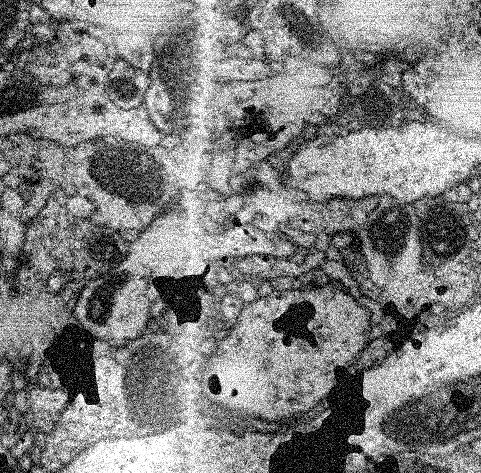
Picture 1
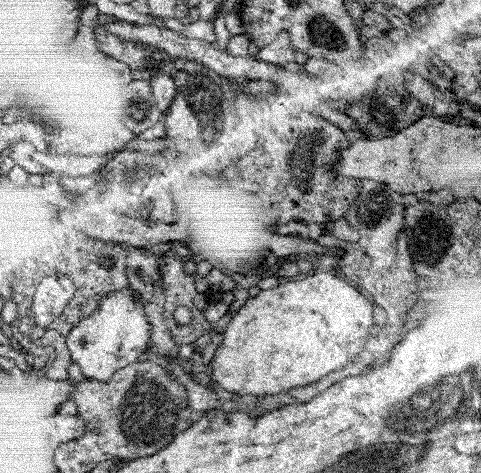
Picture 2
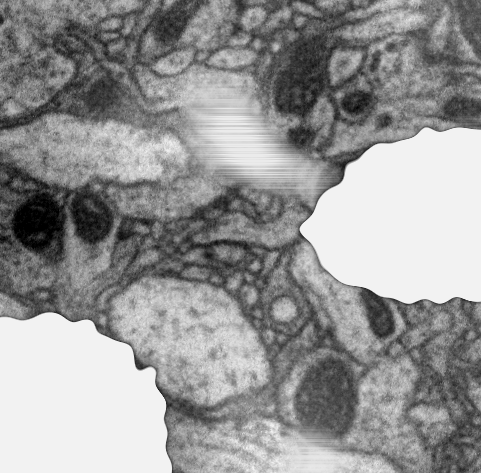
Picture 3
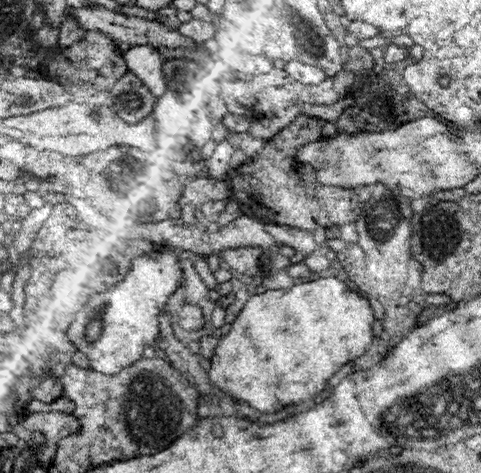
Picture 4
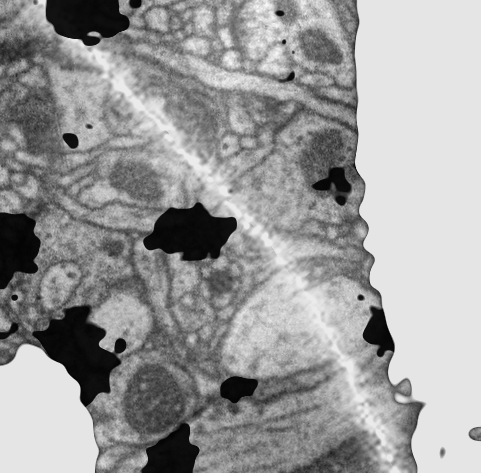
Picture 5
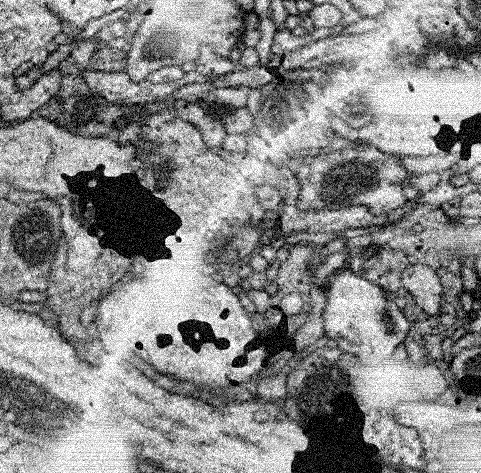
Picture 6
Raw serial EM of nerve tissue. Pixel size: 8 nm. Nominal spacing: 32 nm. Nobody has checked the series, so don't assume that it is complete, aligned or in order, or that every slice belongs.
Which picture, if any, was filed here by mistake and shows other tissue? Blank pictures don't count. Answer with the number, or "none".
none

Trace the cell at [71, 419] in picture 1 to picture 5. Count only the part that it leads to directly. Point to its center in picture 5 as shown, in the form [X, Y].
[146, 399]

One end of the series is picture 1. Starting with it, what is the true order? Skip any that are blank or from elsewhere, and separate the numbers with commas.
1, 3, 4, 6, 2, 5

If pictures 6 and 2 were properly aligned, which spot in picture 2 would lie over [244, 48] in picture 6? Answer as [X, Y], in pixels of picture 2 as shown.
[242, 36]

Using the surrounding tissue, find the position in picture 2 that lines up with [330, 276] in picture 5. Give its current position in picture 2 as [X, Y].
[315, 273]

